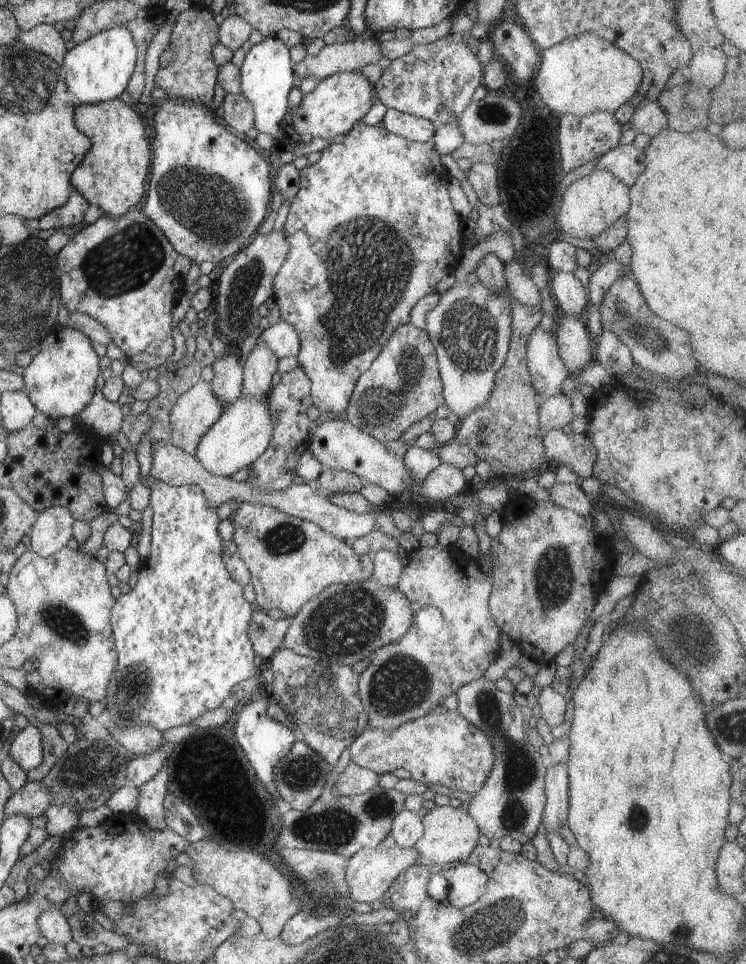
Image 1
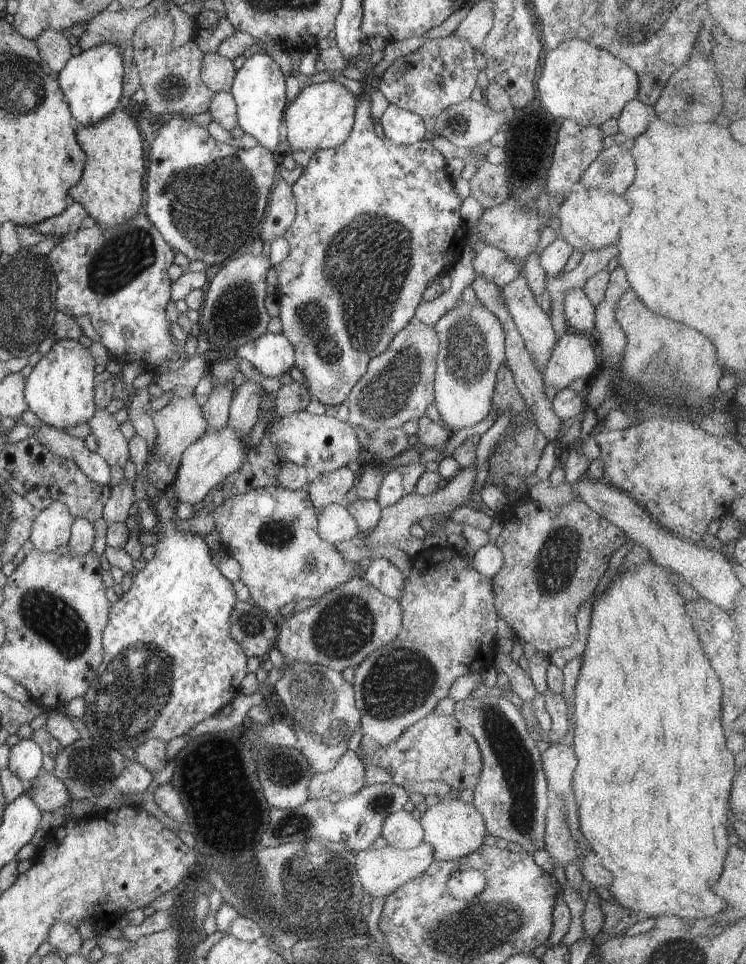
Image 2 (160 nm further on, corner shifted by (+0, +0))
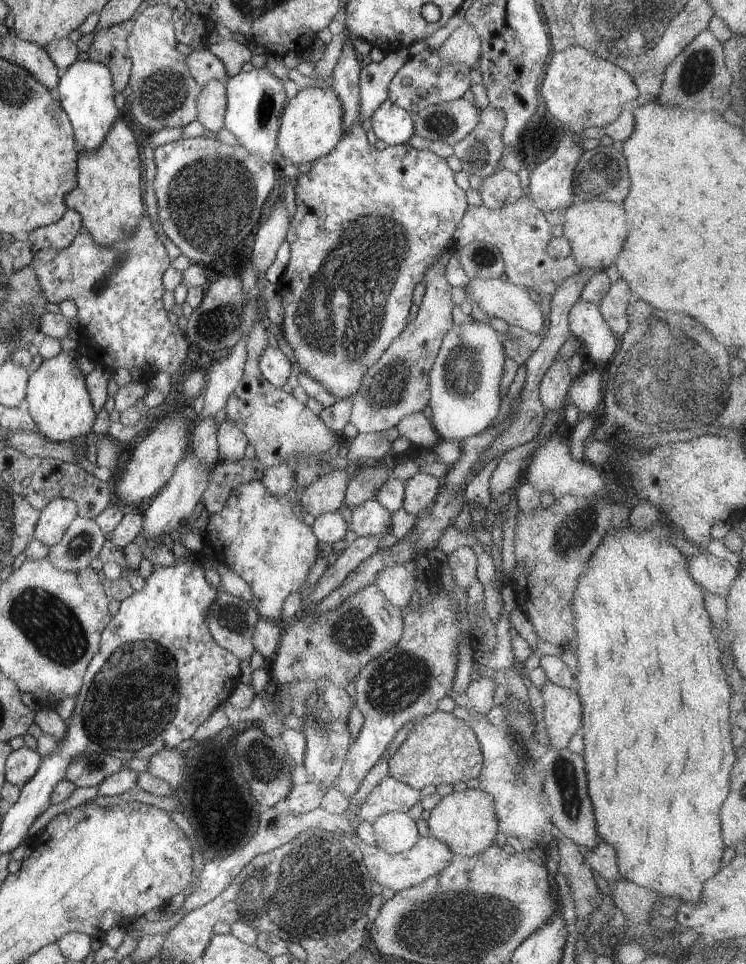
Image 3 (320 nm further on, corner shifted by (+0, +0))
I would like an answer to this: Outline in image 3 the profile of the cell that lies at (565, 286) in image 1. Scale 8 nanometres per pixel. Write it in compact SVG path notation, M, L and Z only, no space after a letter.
M579 299L569 312L569 327L577 342L584 342L588 361L606 365L619 347L619 339L602 316L599 305Z

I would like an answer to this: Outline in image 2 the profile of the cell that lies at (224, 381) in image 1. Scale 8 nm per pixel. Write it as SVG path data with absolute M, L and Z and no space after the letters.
M232 381L216 387L213 386L209 400L205 403L205 406L201 407L207 422L206 434L208 432L218 432L228 425L233 390L234 385Z

